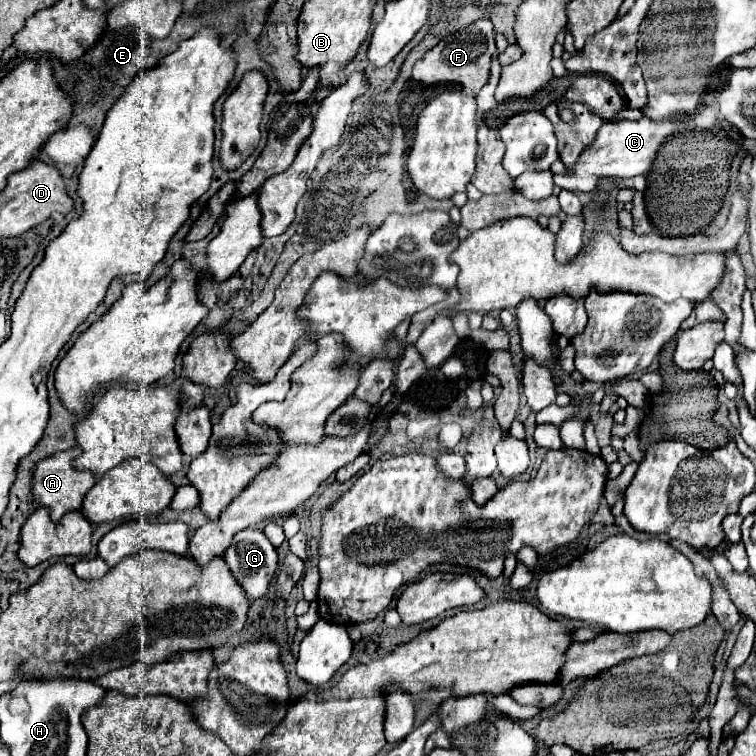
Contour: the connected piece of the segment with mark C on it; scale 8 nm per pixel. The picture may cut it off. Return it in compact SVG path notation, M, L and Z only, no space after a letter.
M702 109L688 121L652 121L648 117L642 117L637 121L618 121L618 123L610 123L606 121L598 135L594 137L594 141L582 151L580 159L572 165L572 167L566 167L566 173L558 173L553 176L554 183L562 189L568 189L568 191L582 191L582 193L588 193L588 191L594 191L596 183L602 179L602 177L622 177L622 179L630 179L630 177L636 177L636 175L646 175L650 171L650 165L660 149L660 145L674 133L674 131L680 131L680 129L700 129L702 127Z

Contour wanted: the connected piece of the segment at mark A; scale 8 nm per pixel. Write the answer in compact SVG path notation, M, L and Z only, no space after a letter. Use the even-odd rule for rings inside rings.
M72 447L68 451L58 451L42 461L38 461L38 465L34 465L32 471L32 497L36 505L42 505L50 511L50 519L52 521L60 521L62 513L68 511L78 511L82 505L84 495L92 489L92 485L96 483L96 477L90 475L88 471L78 471L74 469L74 459L78 457L78 447Z

